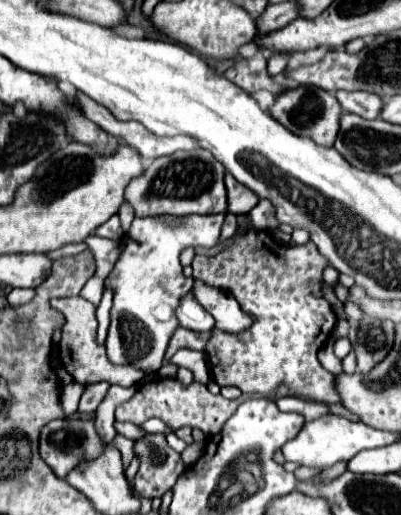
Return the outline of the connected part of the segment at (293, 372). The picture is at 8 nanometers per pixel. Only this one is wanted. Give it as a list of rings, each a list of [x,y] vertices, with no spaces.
[[[238,217],[238,233],[240,237],[230,249],[224,249],[216,257],[204,257],[196,255],[192,261],[194,279],[200,279],[202,283],[224,289],[236,297],[236,301],[242,305],[242,309],[252,315],[254,323],[248,331],[228,335],[220,333],[218,329],[212,331],[212,339],[208,341],[206,355],[212,369],[214,381],[224,385],[234,385],[242,389],[242,393],[260,393],[264,397],[270,397],[272,401],[280,397],[310,397],[314,401],[328,401],[328,403],[340,403],[340,393],[336,391],[336,377],[322,369],[322,365],[316,359],[318,349],[328,341],[334,325],[336,315],[330,307],[330,303],[320,295],[322,283],[322,269],[328,265],[328,261],[318,253],[316,245],[308,241],[302,247],[282,245],[278,239],[274,239],[272,233],[256,231],[246,223],[246,217]]]

